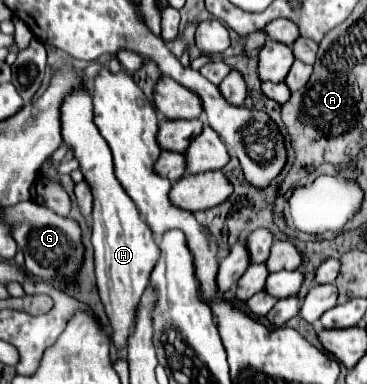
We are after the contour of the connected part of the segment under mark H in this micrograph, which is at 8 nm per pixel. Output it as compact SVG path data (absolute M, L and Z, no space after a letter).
M75 91L65 99L61 107L61 127L63 127L61 131L63 141L75 153L75 159L79 159L79 169L83 171L93 191L91 243L95 247L97 287L113 327L111 337L117 347L123 347L127 345L127 337L133 331L131 323L135 321L135 307L139 305L139 299L147 287L155 261L159 261L159 245L151 229L147 229L147 223L141 219L135 203L123 191L121 183L113 173L113 157L99 129L95 129L91 95L87 91L79 91L79 93Z

